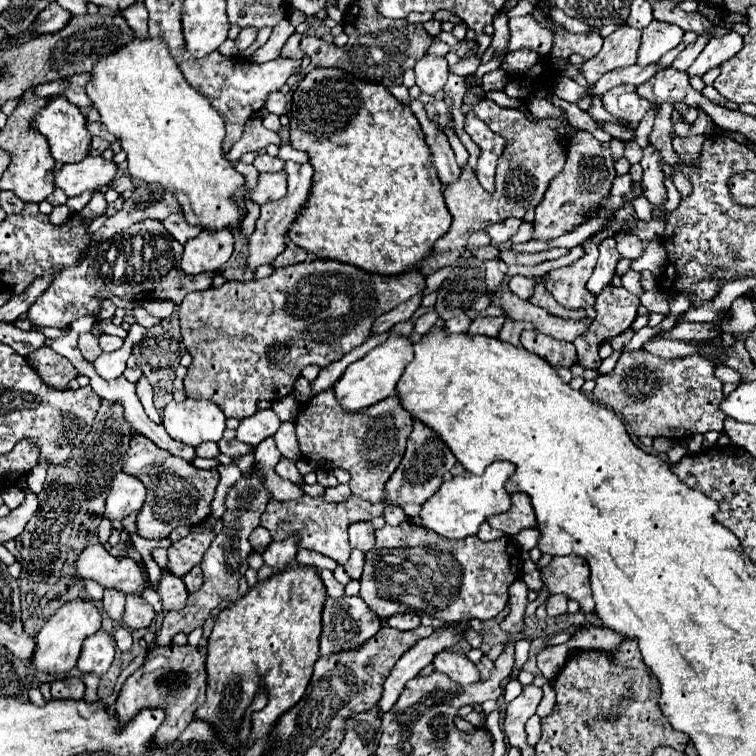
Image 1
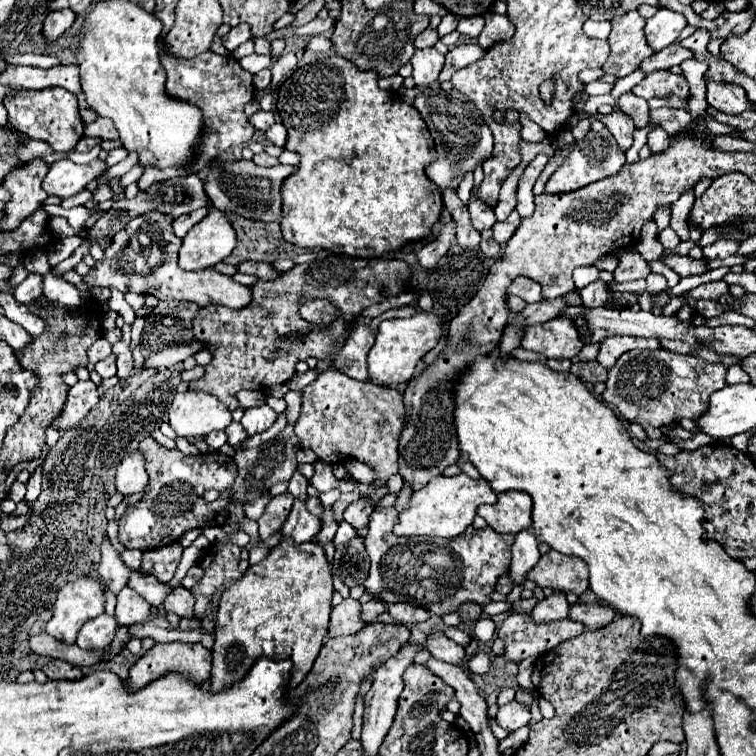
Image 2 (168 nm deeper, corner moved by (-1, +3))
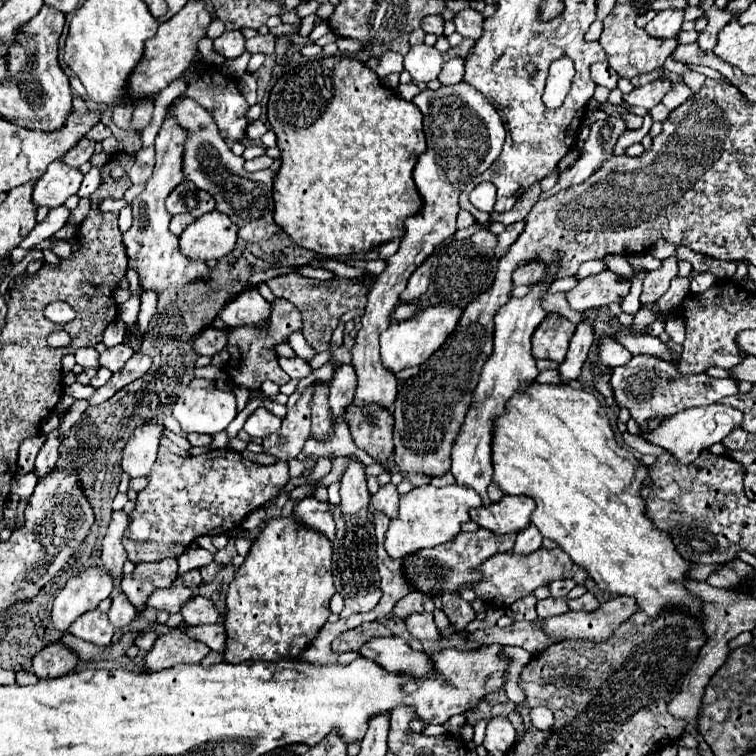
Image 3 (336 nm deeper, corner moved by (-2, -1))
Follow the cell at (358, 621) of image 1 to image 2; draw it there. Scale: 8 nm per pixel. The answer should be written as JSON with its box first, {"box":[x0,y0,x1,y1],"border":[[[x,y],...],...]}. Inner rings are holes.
{"box":[328,597,366,637],"border":[[[348,597],[330,613],[330,629],[328,637],[348,637],[352,633],[358,633],[362,627],[366,627],[366,621],[360,619],[362,605],[360,601]]]}

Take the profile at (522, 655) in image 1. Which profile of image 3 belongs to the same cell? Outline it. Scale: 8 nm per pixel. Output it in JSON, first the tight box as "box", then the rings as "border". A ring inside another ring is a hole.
{"box":[537,597,567,619],"border":[[[547,597],[543,601],[537,603],[537,615],[539,619],[547,619],[547,617],[555,617],[555,615],[563,615],[567,613],[567,599],[555,599],[555,597]]]}

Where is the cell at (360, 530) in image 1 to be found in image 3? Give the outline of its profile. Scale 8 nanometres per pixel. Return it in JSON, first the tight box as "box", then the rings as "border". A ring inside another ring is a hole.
{"box":[341,455,369,515],"border":[[[349,455],[349,465],[341,479],[341,511],[343,515],[355,515],[369,505],[369,491],[365,483],[365,465]]]}

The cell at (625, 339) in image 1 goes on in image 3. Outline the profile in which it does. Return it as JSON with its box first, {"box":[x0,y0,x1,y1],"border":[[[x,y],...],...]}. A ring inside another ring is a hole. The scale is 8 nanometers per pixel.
{"box":[597,337,631,367],"border":[[[611,337],[601,339],[601,347],[597,355],[599,355],[599,363],[607,367],[619,367],[631,361],[631,353]]]}

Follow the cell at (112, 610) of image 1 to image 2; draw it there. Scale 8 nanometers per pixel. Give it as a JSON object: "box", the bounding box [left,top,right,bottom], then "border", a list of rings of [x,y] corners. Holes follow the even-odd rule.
{"box":[98,543,130,595],"border":[[[102,543],[102,561],[100,561],[98,573],[100,573],[102,585],[110,589],[114,595],[118,595],[128,581],[130,571],[120,559],[120,553],[110,543]]]}

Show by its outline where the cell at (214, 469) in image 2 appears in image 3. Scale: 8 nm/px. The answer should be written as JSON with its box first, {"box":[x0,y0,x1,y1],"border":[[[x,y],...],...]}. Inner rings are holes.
{"box":[123,447,289,565],"border":[[[161,447],[149,473],[149,485],[137,493],[137,507],[129,515],[131,521],[123,539],[127,557],[135,565],[167,557],[177,559],[197,537],[223,535],[239,527],[245,515],[273,499],[289,479],[285,461],[259,465],[243,459],[231,447],[209,449],[197,457],[179,457]]]}

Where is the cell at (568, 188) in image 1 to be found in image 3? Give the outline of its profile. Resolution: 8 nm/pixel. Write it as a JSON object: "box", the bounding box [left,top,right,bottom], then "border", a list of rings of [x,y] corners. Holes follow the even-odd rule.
{"box":[545,117,627,197],"border":[[[607,117],[605,121],[595,121],[591,125],[591,133],[585,141],[585,149],[583,149],[581,157],[577,159],[577,163],[571,169],[559,173],[557,185],[549,193],[545,193],[545,197],[553,195],[561,189],[573,187],[577,183],[583,183],[589,175],[593,175],[603,161],[613,157],[613,147],[625,129],[627,127],[621,117]]]}

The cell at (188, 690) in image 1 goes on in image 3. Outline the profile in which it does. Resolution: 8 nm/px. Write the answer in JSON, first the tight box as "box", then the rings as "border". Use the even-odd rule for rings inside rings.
{"box":[145,623,211,671],"border":[[[185,623],[159,635],[153,649],[145,657],[147,671],[161,671],[177,663],[199,663],[211,649],[203,641],[195,641],[185,633]]]}

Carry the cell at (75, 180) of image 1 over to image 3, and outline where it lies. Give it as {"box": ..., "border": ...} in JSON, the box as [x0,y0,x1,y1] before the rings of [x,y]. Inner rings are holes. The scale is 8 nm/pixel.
{"box":[33,161,83,209],"border":[[[55,161],[35,183],[33,201],[35,205],[45,205],[49,209],[59,207],[67,201],[67,197],[77,193],[81,181],[83,175],[75,167],[69,167],[63,161]]]}

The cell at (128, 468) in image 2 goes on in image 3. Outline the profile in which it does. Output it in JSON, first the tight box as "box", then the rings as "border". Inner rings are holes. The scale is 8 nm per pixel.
{"box":[123,421,163,477],"border":[[[157,421],[145,423],[133,431],[123,451],[123,471],[129,477],[143,477],[151,473],[157,457],[159,439],[163,435],[163,425]]]}

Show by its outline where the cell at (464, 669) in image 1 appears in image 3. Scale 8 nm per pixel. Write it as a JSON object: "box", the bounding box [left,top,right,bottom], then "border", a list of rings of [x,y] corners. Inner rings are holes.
{"box":[405,613,441,641],"border":[[[413,613],[411,617],[405,619],[407,623],[407,631],[417,637],[419,641],[441,641],[439,637],[439,629],[435,627],[433,615],[431,613]]]}

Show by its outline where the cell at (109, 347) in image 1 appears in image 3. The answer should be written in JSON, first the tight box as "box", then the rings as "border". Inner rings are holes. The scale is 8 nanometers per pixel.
{"box":[75,347,99,369],"border":[[[83,347],[83,349],[77,349],[75,351],[75,359],[77,359],[77,365],[81,367],[93,367],[93,369],[99,369],[99,353],[93,349],[93,347]]]}

